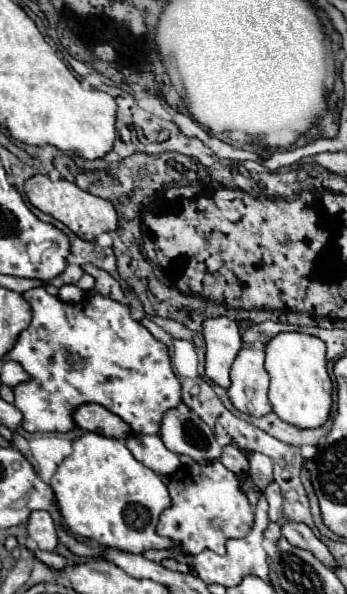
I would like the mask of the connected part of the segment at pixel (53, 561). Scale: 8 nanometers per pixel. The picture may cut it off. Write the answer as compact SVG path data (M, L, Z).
M35 550L35 556L45 562L53 570L65 570L69 566L69 560L57 552L45 552L45 550Z

